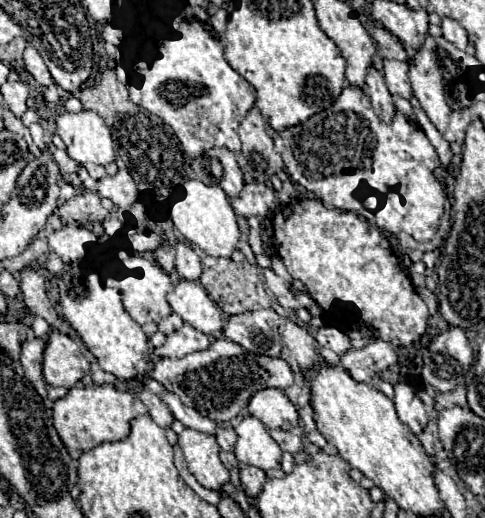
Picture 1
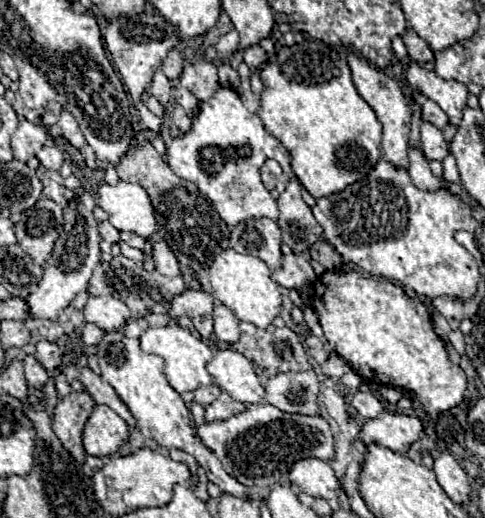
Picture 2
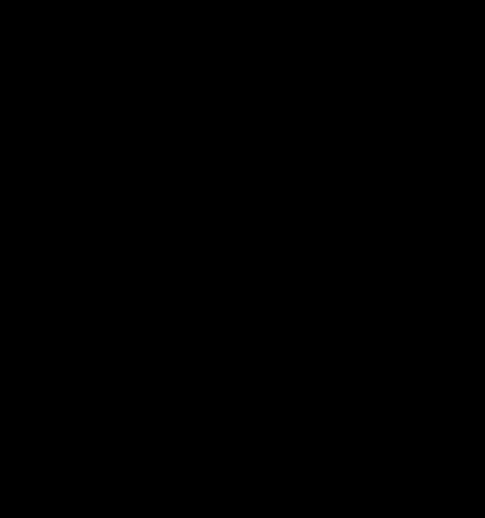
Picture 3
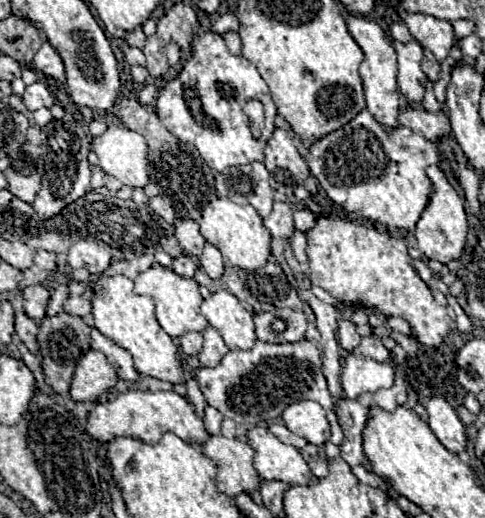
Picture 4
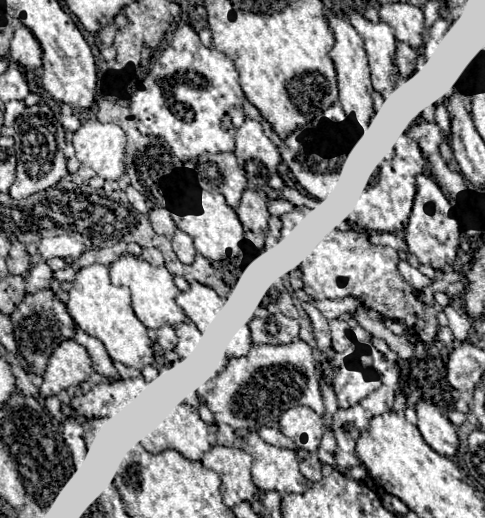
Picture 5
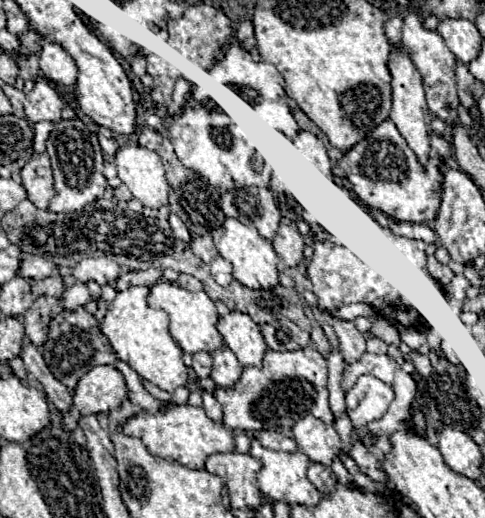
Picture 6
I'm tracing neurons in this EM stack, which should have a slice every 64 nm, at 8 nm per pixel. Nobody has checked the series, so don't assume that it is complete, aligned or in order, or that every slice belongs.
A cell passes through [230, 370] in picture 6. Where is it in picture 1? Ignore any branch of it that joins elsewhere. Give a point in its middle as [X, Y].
[188, 341]

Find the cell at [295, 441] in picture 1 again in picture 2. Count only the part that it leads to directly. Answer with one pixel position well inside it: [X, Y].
[323, 509]

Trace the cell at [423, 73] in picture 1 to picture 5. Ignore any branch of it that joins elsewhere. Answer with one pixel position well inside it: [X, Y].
[477, 162]

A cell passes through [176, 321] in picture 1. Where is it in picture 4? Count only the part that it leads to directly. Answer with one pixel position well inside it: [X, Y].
[191, 342]

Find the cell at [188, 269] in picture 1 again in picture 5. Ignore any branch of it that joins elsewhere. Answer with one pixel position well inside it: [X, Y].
[183, 247]

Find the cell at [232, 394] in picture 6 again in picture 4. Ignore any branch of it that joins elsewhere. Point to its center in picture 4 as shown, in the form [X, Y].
[252, 387]

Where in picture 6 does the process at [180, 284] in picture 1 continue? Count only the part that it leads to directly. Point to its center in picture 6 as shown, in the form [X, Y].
[243, 336]

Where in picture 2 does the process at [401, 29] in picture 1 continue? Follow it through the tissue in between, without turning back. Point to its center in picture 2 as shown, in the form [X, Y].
[450, 95]

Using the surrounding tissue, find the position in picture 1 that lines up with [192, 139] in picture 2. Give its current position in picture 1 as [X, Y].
[156, 73]

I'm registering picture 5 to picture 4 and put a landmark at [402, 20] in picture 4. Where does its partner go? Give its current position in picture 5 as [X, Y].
[371, 7]

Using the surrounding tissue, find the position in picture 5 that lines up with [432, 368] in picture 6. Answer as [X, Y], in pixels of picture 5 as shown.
[417, 354]

